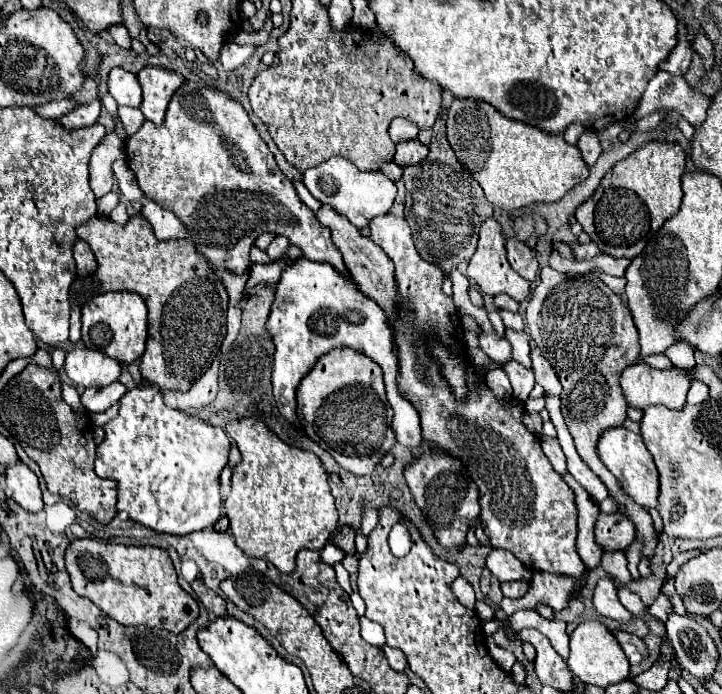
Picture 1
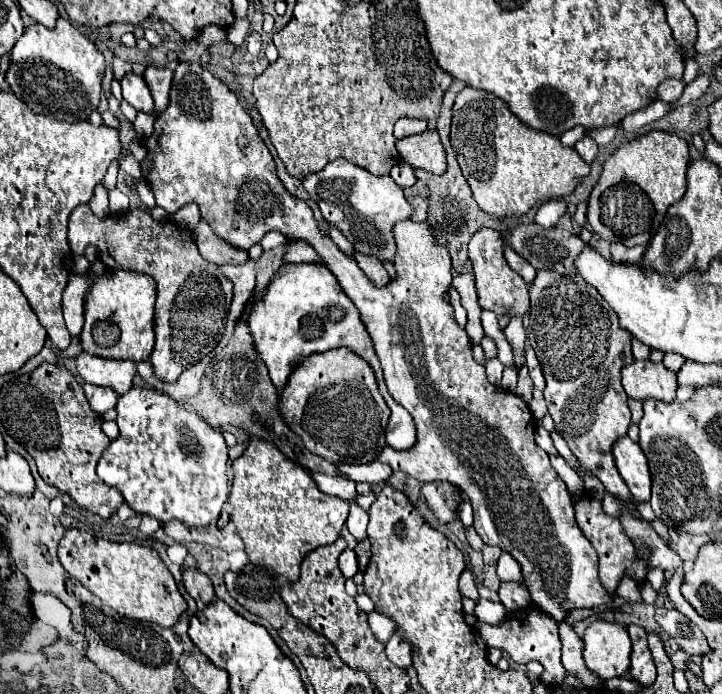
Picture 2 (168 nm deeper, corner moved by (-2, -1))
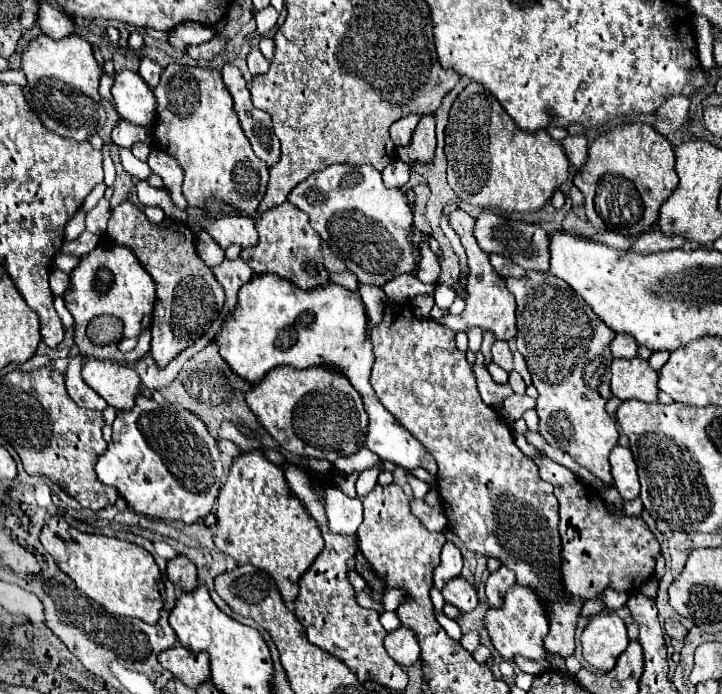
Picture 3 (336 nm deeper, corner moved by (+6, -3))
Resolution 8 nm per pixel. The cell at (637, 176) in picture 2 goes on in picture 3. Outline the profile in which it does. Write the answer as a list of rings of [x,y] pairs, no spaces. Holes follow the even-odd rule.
[[[620,125],[590,145],[588,161],[576,173],[574,185],[584,193],[586,217],[594,227],[624,237],[644,233],[656,223],[660,205],[678,187],[672,145],[650,125]]]

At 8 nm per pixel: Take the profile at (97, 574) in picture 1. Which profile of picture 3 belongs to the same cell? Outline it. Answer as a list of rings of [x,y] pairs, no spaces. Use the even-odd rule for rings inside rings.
[[[58,515],[46,519],[40,541],[44,549],[54,557],[58,567],[72,577],[76,587],[100,603],[106,611],[114,615],[138,617],[146,623],[158,623],[166,593],[162,573],[146,549],[122,539],[80,533]]]

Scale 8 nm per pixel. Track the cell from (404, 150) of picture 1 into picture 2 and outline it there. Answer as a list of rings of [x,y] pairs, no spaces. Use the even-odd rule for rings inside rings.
[[[426,129],[424,133],[404,137],[396,143],[396,149],[400,157],[414,169],[424,169],[434,175],[446,173],[446,151],[436,129]]]

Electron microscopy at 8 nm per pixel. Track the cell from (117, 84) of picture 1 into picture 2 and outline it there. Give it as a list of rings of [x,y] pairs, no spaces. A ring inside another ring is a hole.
[[[128,73],[128,75],[124,75],[124,79],[120,83],[122,83],[122,97],[136,111],[154,113],[154,99],[150,95],[150,89],[148,89],[144,77],[140,77],[136,73]]]

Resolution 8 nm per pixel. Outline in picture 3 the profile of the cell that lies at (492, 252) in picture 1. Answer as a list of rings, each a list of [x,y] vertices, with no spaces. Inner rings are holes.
[[[458,209],[452,213],[450,223],[454,227],[454,231],[460,235],[462,239],[462,247],[466,249],[468,255],[468,267],[470,267],[470,277],[468,277],[468,297],[466,297],[466,309],[462,311],[462,315],[452,317],[451,314],[444,315],[437,320],[439,323],[448,325],[454,331],[468,331],[470,327],[480,327],[482,331],[494,331],[496,339],[512,339],[516,335],[516,299],[514,295],[510,295],[510,291],[506,291],[506,281],[494,271],[494,267],[488,261],[486,251],[482,251],[474,239],[474,219]]]

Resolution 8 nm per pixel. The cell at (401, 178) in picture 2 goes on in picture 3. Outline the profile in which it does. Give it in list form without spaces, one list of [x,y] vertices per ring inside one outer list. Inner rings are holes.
[[[400,159],[392,161],[392,163],[382,171],[382,177],[384,177],[386,187],[402,189],[402,187],[408,183],[408,171],[410,171],[410,167],[408,167],[406,163],[402,163]]]

